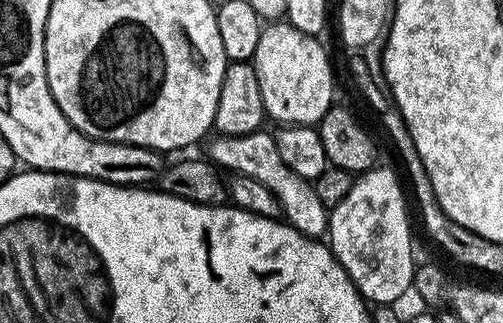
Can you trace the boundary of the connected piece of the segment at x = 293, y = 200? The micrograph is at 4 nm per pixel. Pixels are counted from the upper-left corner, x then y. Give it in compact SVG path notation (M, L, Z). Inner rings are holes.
M261 129L245 135L217 134L215 138L206 155L217 168L262 181L262 185L266 185L266 189L270 189L270 193L274 193L280 202L280 210L286 222L309 239L320 239L327 232L329 208L322 205L315 186L309 180L298 177L298 173L294 173L294 169L282 161L282 153L278 153L276 137L271 130L268 132L268 129Z

